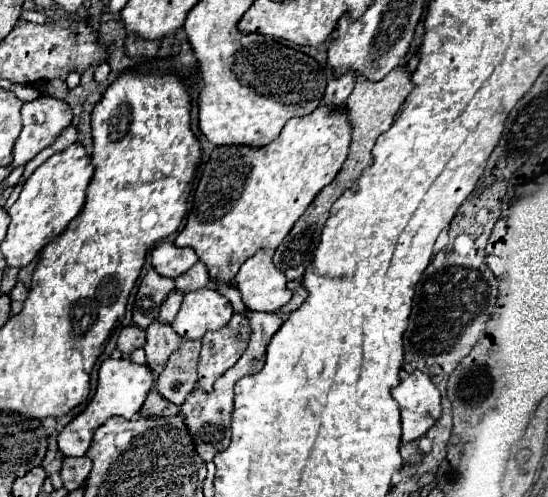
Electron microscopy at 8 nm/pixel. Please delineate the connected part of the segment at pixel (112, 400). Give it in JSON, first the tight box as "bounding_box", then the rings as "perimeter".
{"bounding_box":[58,358,154,456],"perimeter":[[[106,358],[98,372],[98,388],[90,404],[82,414],[78,414],[58,436],[58,448],[64,456],[84,456],[94,432],[110,418],[110,416],[122,416],[126,420],[132,420],[140,406],[146,400],[146,394],[150,392],[154,384],[154,374],[150,372],[148,364],[134,364],[128,358]]]}

